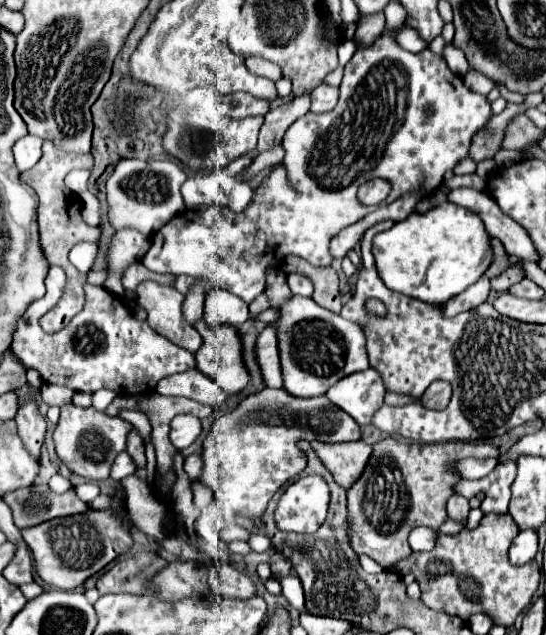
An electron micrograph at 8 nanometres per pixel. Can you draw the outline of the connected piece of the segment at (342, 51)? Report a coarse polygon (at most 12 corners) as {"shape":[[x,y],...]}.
{"shape":[[347,39],[341,41],[337,48],[340,66],[351,60],[356,45]]}

